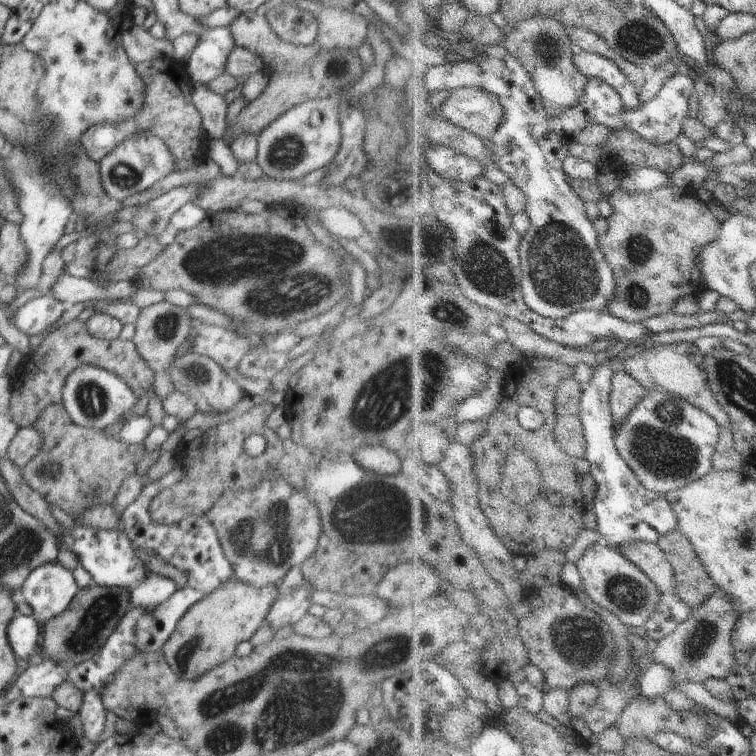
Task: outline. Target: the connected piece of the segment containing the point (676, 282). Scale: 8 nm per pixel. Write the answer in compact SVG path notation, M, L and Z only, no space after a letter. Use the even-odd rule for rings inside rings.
M621 186L619 190L615 190L610 200L615 207L613 217L610 219L610 230L605 235L601 236L601 248L610 265L614 268L615 278L617 281L617 290L613 302L608 306L608 312L611 315L627 321L628 323L641 323L646 318L654 318L654 316L660 316L672 312L675 304L686 296L704 294L709 290L709 283L707 277L701 270L701 257L706 248L709 248L714 242L717 242L720 237L723 236L724 222L720 221L720 218L712 212L710 205L706 205L700 201L700 198L696 196L694 187L680 188L680 186L666 186L654 191L626 191L624 186Z

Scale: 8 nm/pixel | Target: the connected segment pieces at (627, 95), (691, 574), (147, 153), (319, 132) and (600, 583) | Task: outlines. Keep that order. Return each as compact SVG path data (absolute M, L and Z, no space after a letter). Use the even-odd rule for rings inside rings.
M583 50L581 54L575 54L575 61L588 77L603 79L622 94L629 109L640 108L642 98L640 98L639 89L612 60L605 55Z
M677 529L668 532L659 546L674 564L678 595L692 609L700 609L719 589L693 542Z
M138 134L118 143L101 158L98 166L100 180L106 194L121 202L132 194L144 192L146 188L166 178L170 172L176 171L176 158L170 154L168 146L160 138L152 134Z
M338 95L307 100L287 110L264 128L257 137L256 162L266 178L297 180L332 162L342 144L342 130L338 122L340 107Z
M605 542L594 544L579 563L587 594L603 608L616 614L628 627L647 627L654 617L663 593L659 587L618 549Z

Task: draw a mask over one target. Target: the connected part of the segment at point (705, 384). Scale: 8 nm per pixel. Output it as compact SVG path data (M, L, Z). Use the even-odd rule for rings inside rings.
M675 343L646 349L639 355L627 358L623 369L634 376L648 391L668 392L684 398L688 403L705 409L722 426L733 430L730 414L722 407L710 383L710 374L706 371L706 352L698 344Z

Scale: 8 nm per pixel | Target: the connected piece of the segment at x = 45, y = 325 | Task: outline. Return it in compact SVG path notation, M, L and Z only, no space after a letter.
M51 294L26 302L14 314L14 325L27 336L44 334L58 322L67 305Z

